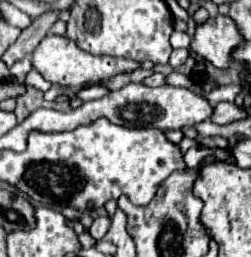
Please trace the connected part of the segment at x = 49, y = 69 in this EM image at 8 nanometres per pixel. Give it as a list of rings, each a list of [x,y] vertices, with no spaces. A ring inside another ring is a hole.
[[[48,34],[46,38],[40,40],[36,50],[32,52],[32,66],[52,84],[64,86],[68,90],[76,90],[84,84],[96,84],[100,80],[106,80],[118,72],[130,72],[134,68],[140,68],[138,62],[126,60],[126,58],[114,58],[114,56],[94,56],[90,52],[84,52],[82,48],[76,46],[74,40],[66,36],[54,36]]]

